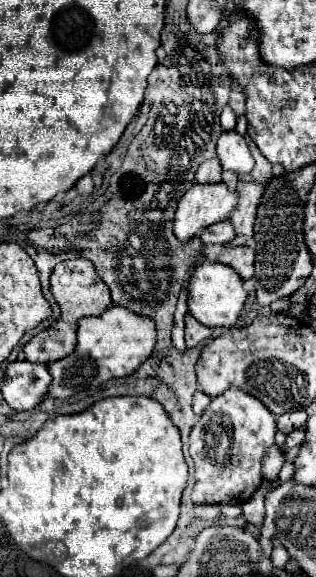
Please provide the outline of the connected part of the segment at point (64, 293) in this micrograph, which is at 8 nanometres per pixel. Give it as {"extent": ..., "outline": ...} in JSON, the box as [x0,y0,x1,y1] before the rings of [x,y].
{"extent":[24,259,112,363],"outline":[[[70,259],[70,261],[58,263],[50,277],[50,291],[52,291],[56,303],[60,305],[60,317],[54,323],[54,327],[40,331],[34,339],[30,339],[24,345],[24,355],[32,363],[52,363],[52,361],[58,361],[58,359],[64,359],[66,355],[70,355],[76,347],[78,321],[82,317],[100,315],[112,305],[108,287],[104,285],[104,281],[100,279],[100,275],[96,273],[96,269],[92,267],[92,263],[88,259]]]}

